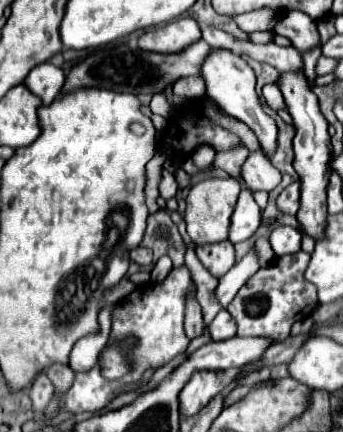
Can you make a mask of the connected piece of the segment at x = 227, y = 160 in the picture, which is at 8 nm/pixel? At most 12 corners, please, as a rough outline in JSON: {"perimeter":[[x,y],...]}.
{"perimeter":[[242,144],[236,150],[216,154],[214,166],[222,168],[234,180],[248,150]]}

